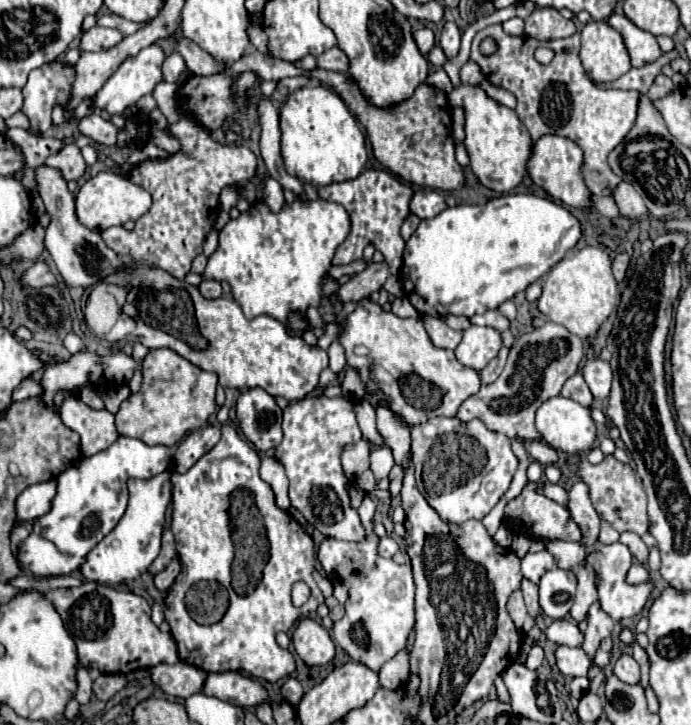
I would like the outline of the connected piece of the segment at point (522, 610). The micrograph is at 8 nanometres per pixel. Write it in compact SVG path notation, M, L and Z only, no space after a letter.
M520 590L510 596L510 600L508 600L508 612L510 612L510 616L512 616L512 620L514 620L514 624L516 624L518 630L528 632L528 630L532 630L536 626L536 620L526 610L526 604L524 604L524 598L522 598Z

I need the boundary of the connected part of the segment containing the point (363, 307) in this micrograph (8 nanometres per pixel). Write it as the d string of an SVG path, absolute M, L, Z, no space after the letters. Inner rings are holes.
M368 298L360 300L358 308L346 318L346 328L344 328L344 334L340 336L340 344L346 348L348 366L362 370L362 378L370 386L368 390L376 392L376 396L368 394L366 400L370 400L372 404L376 404L382 398L388 400L390 408L394 412L398 412L402 416L402 420L410 426L420 424L434 416L456 416L462 402L480 390L478 372L462 366L456 360L454 352L434 348L434 344L430 342L430 338L426 334L422 318L398 318L392 312L384 312L378 304L370 302ZM362 357L368 360L364 362ZM372 364L382 366L386 372L390 372L394 378L398 378L400 387L387 384L387 388L382 388L379 384L377 385L374 382L372 370L369 369ZM410 374L418 374L418 376L410 376ZM434 384L438 384L438 386L434 386Z

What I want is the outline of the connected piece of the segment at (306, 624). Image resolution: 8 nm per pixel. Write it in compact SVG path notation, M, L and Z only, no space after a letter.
M310 618L298 622L292 636L292 644L296 654L308 666L324 666L336 656L336 648L328 630Z

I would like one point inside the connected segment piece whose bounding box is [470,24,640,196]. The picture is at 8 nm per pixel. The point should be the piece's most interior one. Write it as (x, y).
(558, 99)

